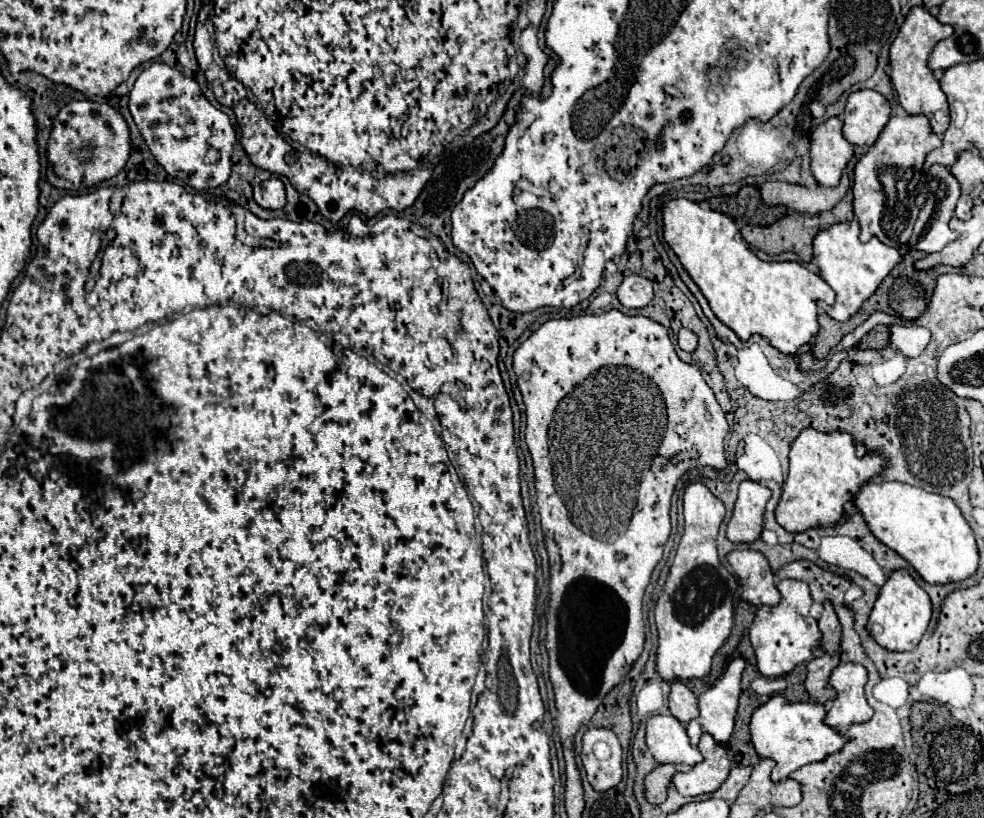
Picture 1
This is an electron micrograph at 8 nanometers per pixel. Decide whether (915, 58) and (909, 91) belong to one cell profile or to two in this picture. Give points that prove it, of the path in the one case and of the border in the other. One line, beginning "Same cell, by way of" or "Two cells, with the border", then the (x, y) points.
Same cell, by way of (903, 73)

